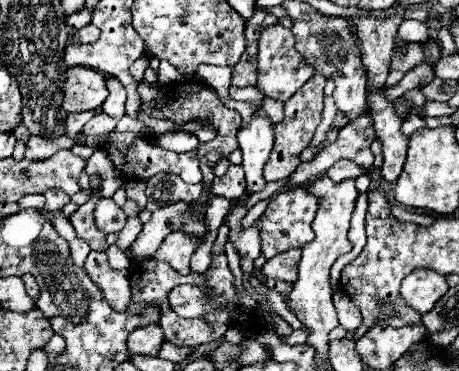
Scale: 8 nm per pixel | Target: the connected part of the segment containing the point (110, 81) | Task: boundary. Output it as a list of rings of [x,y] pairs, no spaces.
[[[107,77],[107,89],[109,89],[109,97],[103,103],[103,111],[115,119],[121,119],[125,115],[125,89],[121,87],[121,83],[113,77]]]

